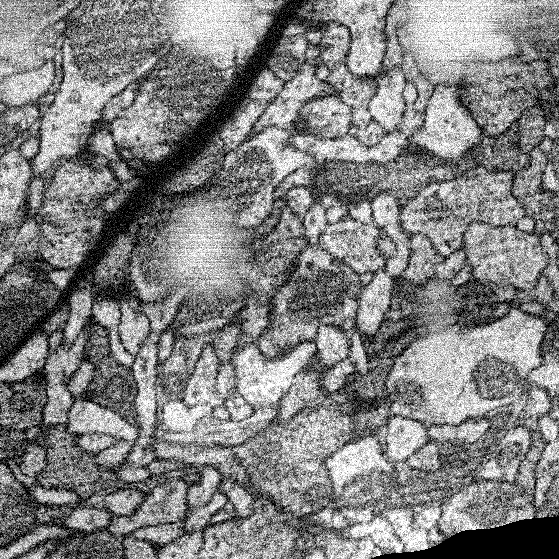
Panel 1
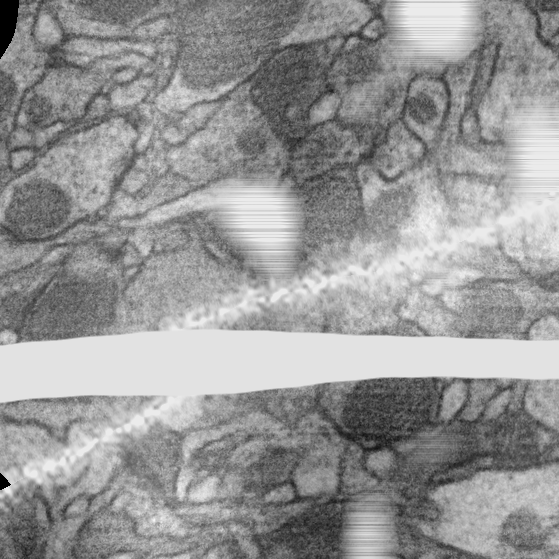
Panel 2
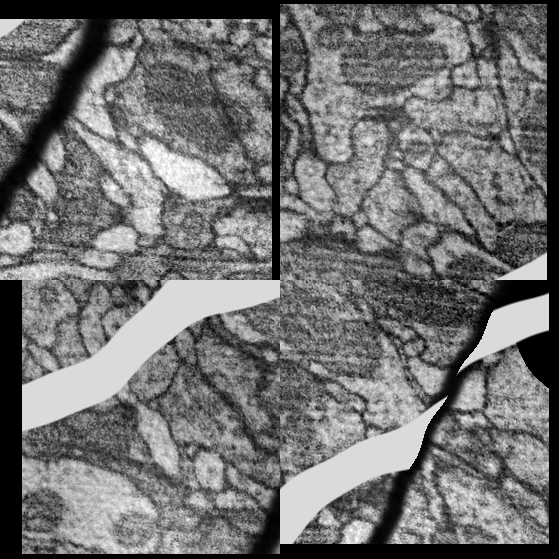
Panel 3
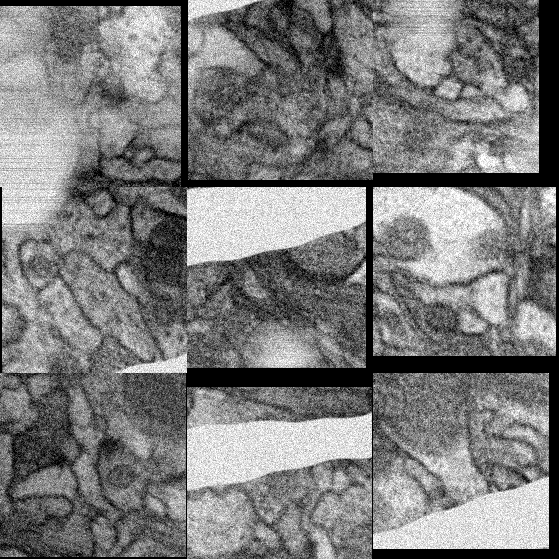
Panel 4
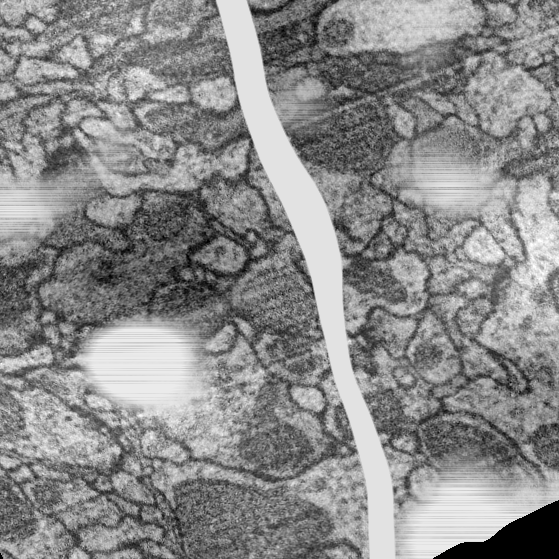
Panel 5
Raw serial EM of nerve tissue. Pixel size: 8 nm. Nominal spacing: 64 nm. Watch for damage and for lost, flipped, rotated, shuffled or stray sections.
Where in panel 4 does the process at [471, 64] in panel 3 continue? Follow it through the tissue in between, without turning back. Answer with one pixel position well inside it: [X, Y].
[101, 202]

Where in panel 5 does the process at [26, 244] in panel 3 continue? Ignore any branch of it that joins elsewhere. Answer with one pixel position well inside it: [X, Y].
[101, 128]

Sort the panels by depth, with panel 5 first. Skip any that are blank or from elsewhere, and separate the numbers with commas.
5, 2, 4, 1, 3

